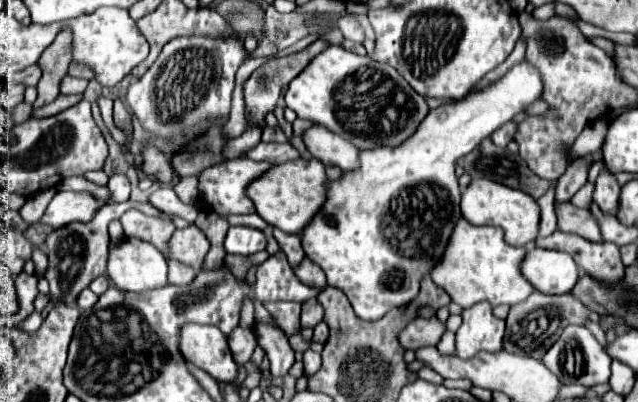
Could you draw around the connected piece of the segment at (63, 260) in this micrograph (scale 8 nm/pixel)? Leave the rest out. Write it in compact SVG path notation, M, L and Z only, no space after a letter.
M119 203L119 205L103 205L97 215L93 217L91 223L71 223L67 227L61 227L53 231L47 237L47 247L49 247L49 271L47 271L47 281L51 285L51 297L53 301L61 303L75 303L79 293L89 287L93 279L99 275L105 275L105 265L107 265L107 247L109 247L109 233L107 225L113 219L119 219L127 209L135 207L135 203Z

